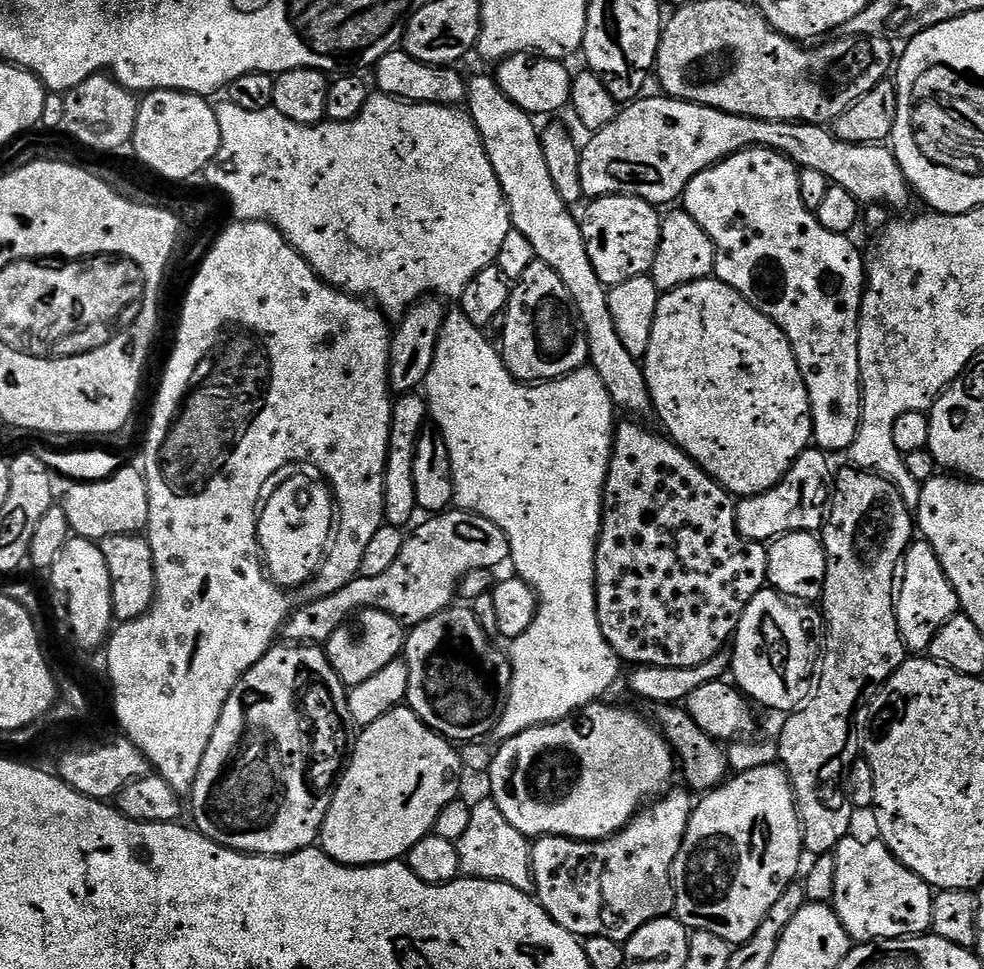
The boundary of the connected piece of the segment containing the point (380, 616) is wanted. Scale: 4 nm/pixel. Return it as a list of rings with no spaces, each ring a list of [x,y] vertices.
[[[367,608],[365,612],[357,612],[355,617],[343,624],[333,636],[328,639],[326,651],[333,670],[340,681],[348,688],[366,682],[366,678],[374,678],[378,670],[390,666],[404,651],[406,639],[405,625],[395,620],[390,614]]]

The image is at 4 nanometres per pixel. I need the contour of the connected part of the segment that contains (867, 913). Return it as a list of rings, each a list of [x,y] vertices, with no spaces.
[[[849,834],[837,846],[836,873],[834,874],[834,894],[831,903],[834,905],[842,926],[848,935],[856,942],[879,942],[882,940],[903,940],[910,936],[927,933],[932,927],[932,898],[934,889],[918,874],[903,864],[896,855],[888,849],[883,840],[873,838],[863,844],[855,840],[855,835]]]

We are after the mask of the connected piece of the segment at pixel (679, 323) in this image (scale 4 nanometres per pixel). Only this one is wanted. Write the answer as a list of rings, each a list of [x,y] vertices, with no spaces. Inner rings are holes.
[[[709,278],[690,282],[686,286],[676,288],[673,292],[661,295],[658,310],[654,314],[654,326],[650,330],[650,346],[642,361],[644,377],[652,395],[652,407],[655,415],[660,415],[664,423],[663,431],[670,437],[672,443],[681,448],[694,462],[698,462],[722,485],[733,497],[760,496],[769,492],[788,471],[792,469],[796,459],[807,452],[813,443],[812,438],[812,407],[808,397],[808,387],[800,373],[794,350],[786,338],[784,331],[772,321],[770,316],[762,314],[738,290],[726,286],[720,280]]]

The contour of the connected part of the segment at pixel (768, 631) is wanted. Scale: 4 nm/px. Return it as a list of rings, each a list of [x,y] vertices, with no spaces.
[[[775,590],[754,594],[736,628],[732,652],[730,648],[730,676],[735,687],[749,701],[783,714],[803,708],[814,692],[813,681],[808,681],[814,676],[812,640],[804,616],[796,608],[799,607]]]

